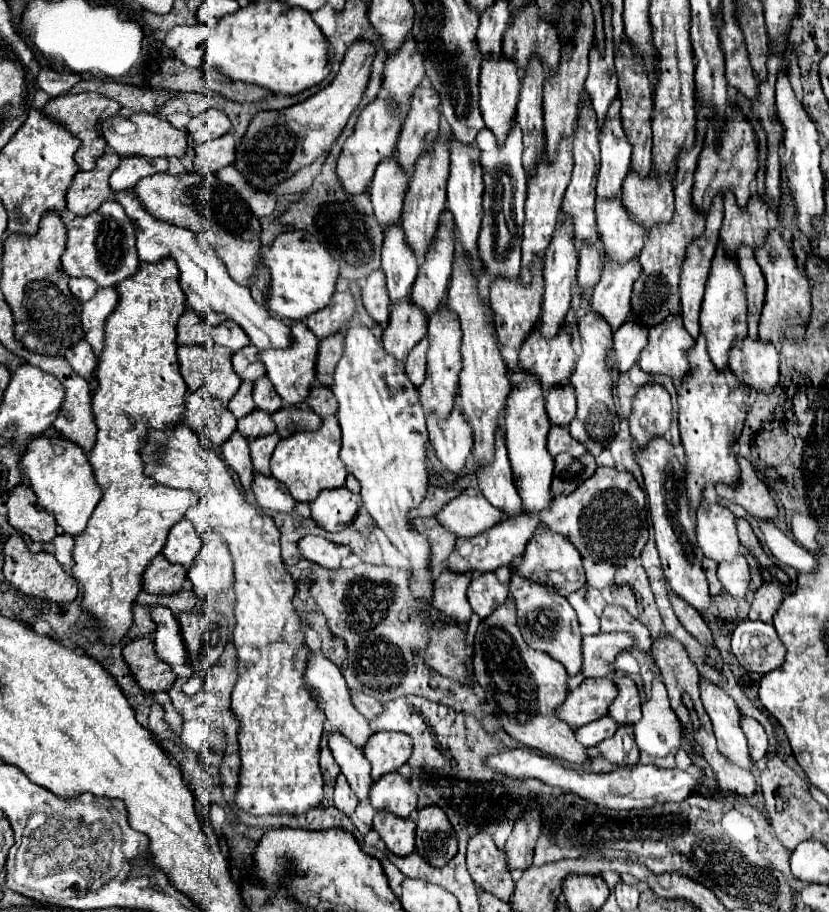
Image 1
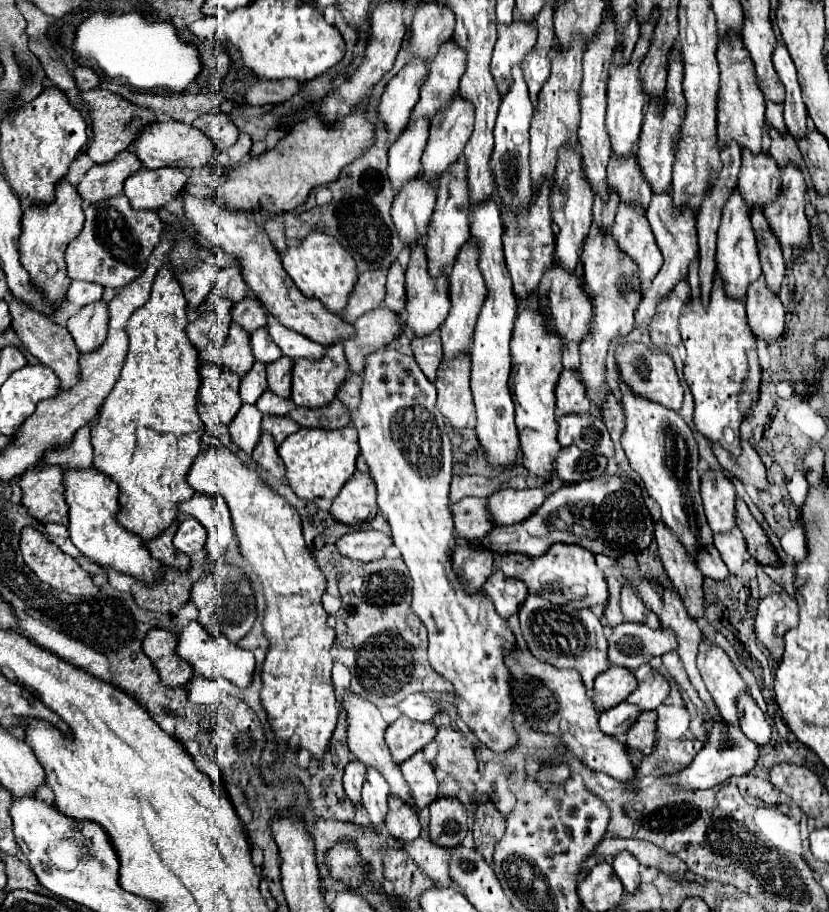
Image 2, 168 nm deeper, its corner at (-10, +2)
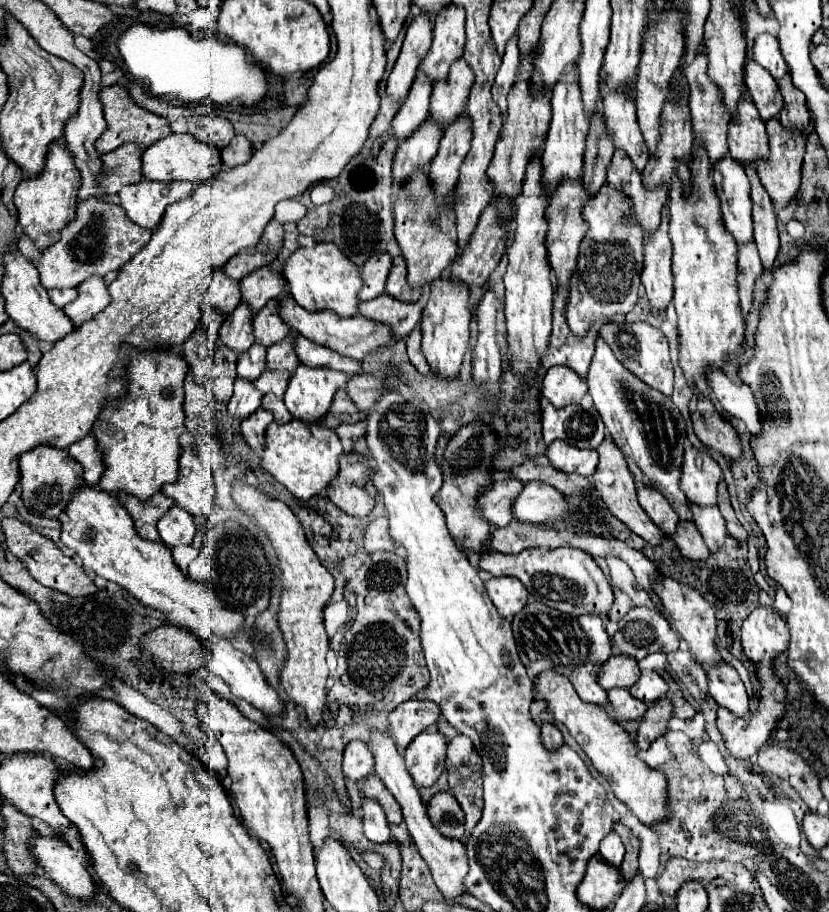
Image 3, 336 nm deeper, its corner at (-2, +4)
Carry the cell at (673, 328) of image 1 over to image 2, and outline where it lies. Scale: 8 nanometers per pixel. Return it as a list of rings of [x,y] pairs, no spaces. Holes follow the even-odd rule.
[[[682,280],[676,284],[676,288],[668,296],[668,300],[664,300],[660,304],[656,318],[650,322],[650,328],[648,328],[652,344],[656,348],[682,344],[682,338],[678,332],[678,322],[680,322],[680,314],[686,308],[688,300],[690,300],[690,286],[688,286],[688,282]]]

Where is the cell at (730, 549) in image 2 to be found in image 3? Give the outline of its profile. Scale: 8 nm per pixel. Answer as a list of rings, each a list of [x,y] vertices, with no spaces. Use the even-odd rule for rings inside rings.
[[[688,502],[688,508],[692,508],[692,520],[694,520],[698,532],[702,534],[710,552],[716,552],[718,548],[724,546],[724,540],[728,536],[724,518],[722,518],[718,506],[714,506],[714,508],[698,508],[698,506],[700,504]]]

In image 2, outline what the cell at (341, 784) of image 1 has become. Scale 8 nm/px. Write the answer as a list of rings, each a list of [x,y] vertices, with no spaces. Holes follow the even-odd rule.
[[[350,762],[344,772],[344,792],[352,804],[360,804],[360,790],[364,782],[364,764]]]

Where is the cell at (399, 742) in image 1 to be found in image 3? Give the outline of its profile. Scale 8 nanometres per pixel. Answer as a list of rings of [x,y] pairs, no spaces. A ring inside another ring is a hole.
[[[408,700],[390,712],[390,734],[396,746],[402,750],[420,732],[432,728],[440,718],[440,708],[430,700]]]

